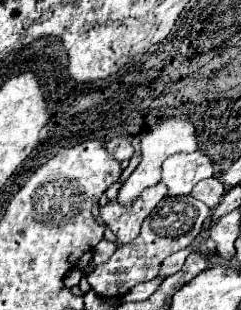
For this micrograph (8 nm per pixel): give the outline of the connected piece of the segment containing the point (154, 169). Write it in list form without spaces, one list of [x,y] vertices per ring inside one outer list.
[[[168,118],[168,120],[162,120],[158,126],[154,126],[150,132],[146,132],[140,146],[142,146],[142,162],[138,164],[138,168],[130,174],[130,178],[124,182],[124,186],[118,192],[120,204],[124,204],[124,206],[130,206],[144,188],[160,182],[160,170],[162,170],[160,166],[166,158],[180,154],[180,152],[196,152],[198,150],[196,128],[184,126],[184,118]]]

